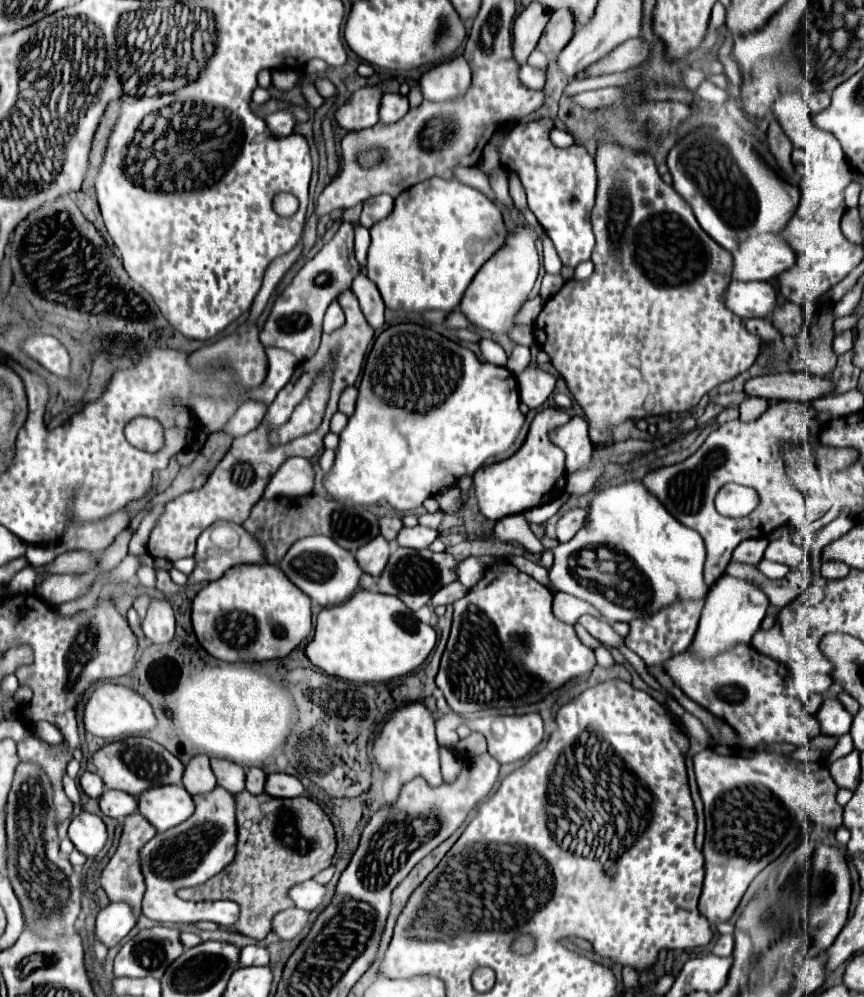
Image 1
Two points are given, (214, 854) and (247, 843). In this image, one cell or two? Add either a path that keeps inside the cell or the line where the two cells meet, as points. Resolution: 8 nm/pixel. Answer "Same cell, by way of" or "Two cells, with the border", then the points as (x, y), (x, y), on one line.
Two cells, with the border (234, 794), (237, 825), (236, 854), (234, 859), (223, 871), (214, 875), (205, 883), (195, 887), (181, 888), (177, 890), (177, 894)

